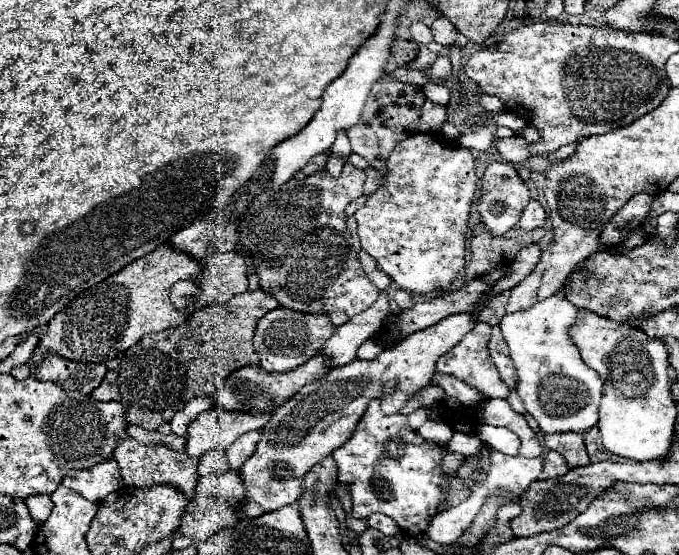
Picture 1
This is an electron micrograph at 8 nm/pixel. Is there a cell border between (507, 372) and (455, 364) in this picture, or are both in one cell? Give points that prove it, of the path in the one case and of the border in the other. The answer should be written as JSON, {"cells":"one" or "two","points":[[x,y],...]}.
{"cells":"two","points":[[492,326],[492,335],[488,344],[489,355],[498,369],[498,374],[510,387],[510,390]]}

